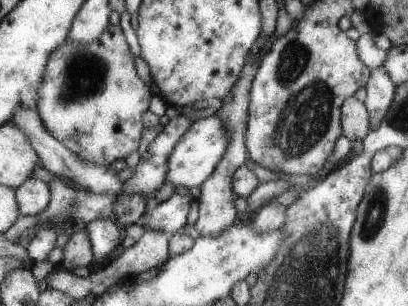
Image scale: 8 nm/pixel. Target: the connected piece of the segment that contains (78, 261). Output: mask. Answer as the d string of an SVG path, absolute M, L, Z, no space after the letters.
M86 228L79 229L69 236L62 247L62 257L61 261L67 272L73 272L75 268L80 266L93 267L94 250Z

